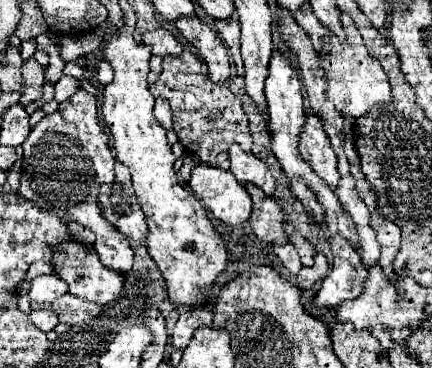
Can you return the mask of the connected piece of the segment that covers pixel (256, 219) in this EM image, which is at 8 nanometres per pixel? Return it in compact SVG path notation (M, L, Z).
M245 185L253 199L253 213L249 217L253 231L259 239L267 243L287 243L287 235L283 231L285 211L279 207L275 197L267 197L257 185Z

